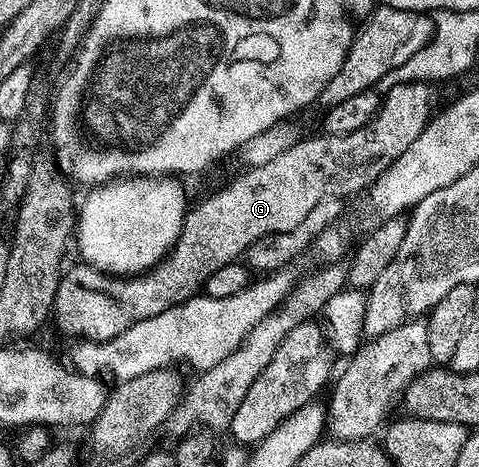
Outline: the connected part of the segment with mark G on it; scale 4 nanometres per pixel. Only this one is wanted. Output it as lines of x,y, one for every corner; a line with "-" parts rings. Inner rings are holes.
411,82
409,84
391,86
389,89
384,90
381,109
377,112
377,116
371,119
371,123
367,123
367,127
359,127
359,131
351,131
351,135
343,135
342,137
320,135
321,137
309,137
306,141
294,140
292,144
290,144
289,149
283,151
283,155
278,155
276,159
271,159
271,163
263,163
263,167
255,167
254,169
246,169
238,172
238,177
235,178
230,185
223,186
218,193
211,194
206,201
199,202
194,209
192,206
192,208
186,212
185,222
181,224
181,233
178,235
177,241
173,244
173,248
170,249
169,254
167,254
159,264
152,265
146,273
122,279
108,273
101,273
98,269
92,269
90,265
84,263
77,263
77,266
75,266
74,269
68,270
68,268
66,268
64,272
60,274
60,281
57,290
54,293
51,308
51,321
54,321
54,323
57,324
59,332
66,333
67,336
73,337
72,339
80,339
83,341
110,341
115,335
127,331
127,327
131,327
135,323
143,323
143,319
151,319
151,315
160,315
162,311
167,311
179,303
190,301
190,299
198,296
198,294
204,290
205,280
209,276
214,275
215,271
219,270
221,267
236,262
238,258
247,251
247,247
251,247
251,243
255,243
255,239
263,239
264,237
270,237
276,233
291,231
291,227
295,227
296,224
300,223
301,220
318,205
318,203
323,203
327,199
335,199
336,197
348,199
352,193
357,193
360,189
361,192
368,190
369,186
372,185
373,180
383,171
387,171
387,167
391,167
391,163
395,163
395,159
399,159
399,155
403,155
403,151
407,151
407,147
411,147
411,143
415,143
415,139
419,139
419,135
425,130
426,125
429,124
431,114
434,112
433,93
429,89
432,88
423,82

